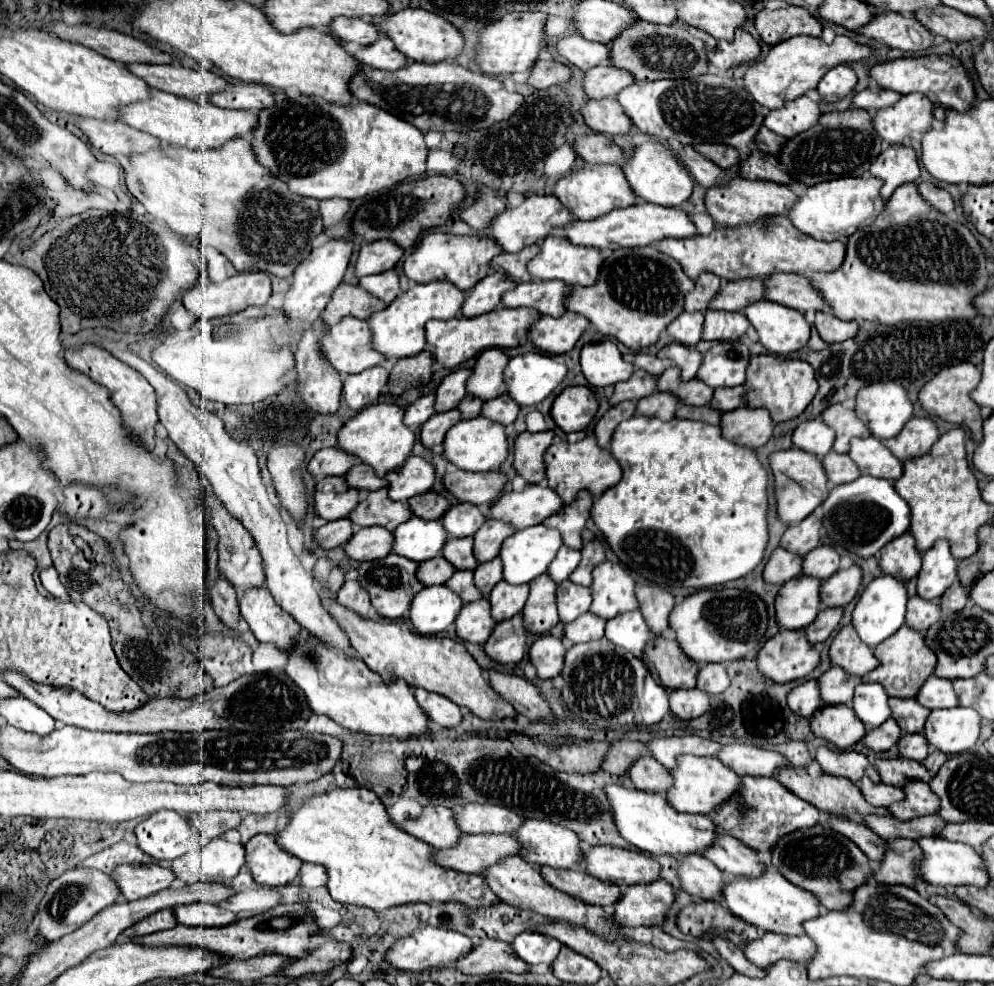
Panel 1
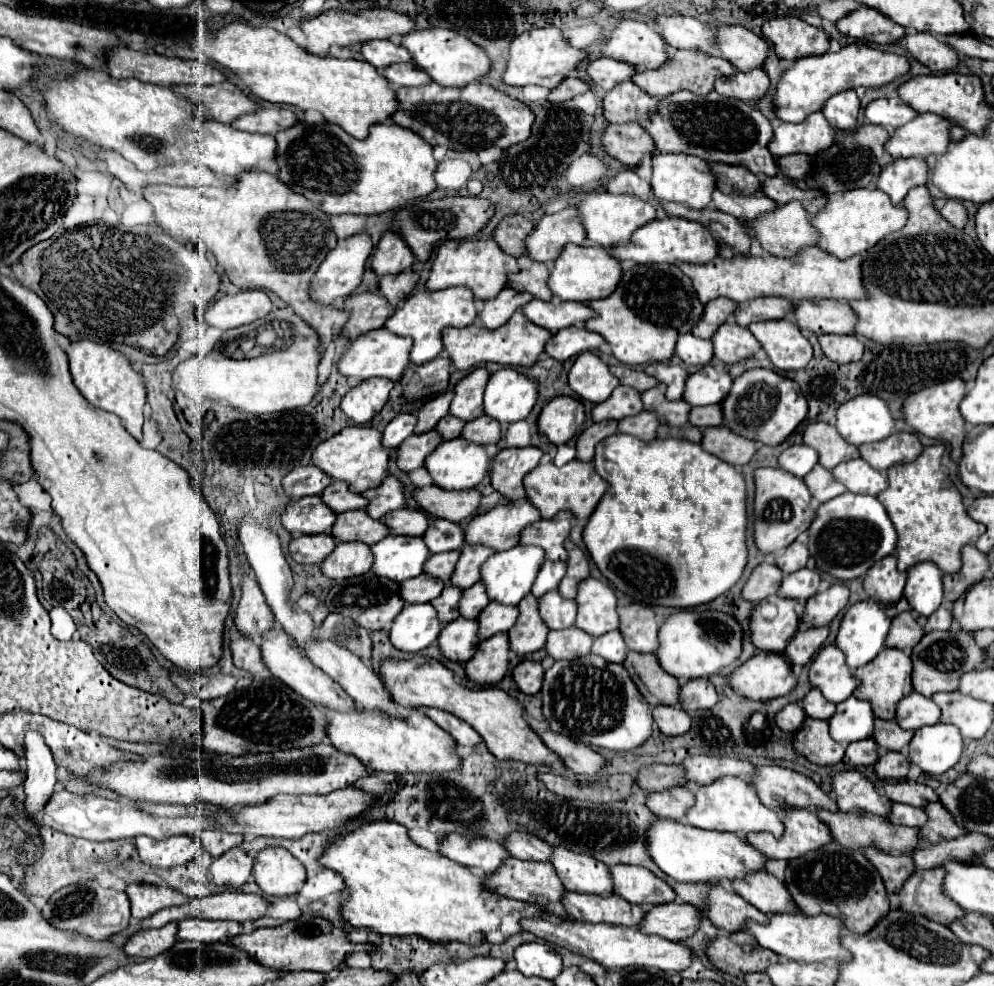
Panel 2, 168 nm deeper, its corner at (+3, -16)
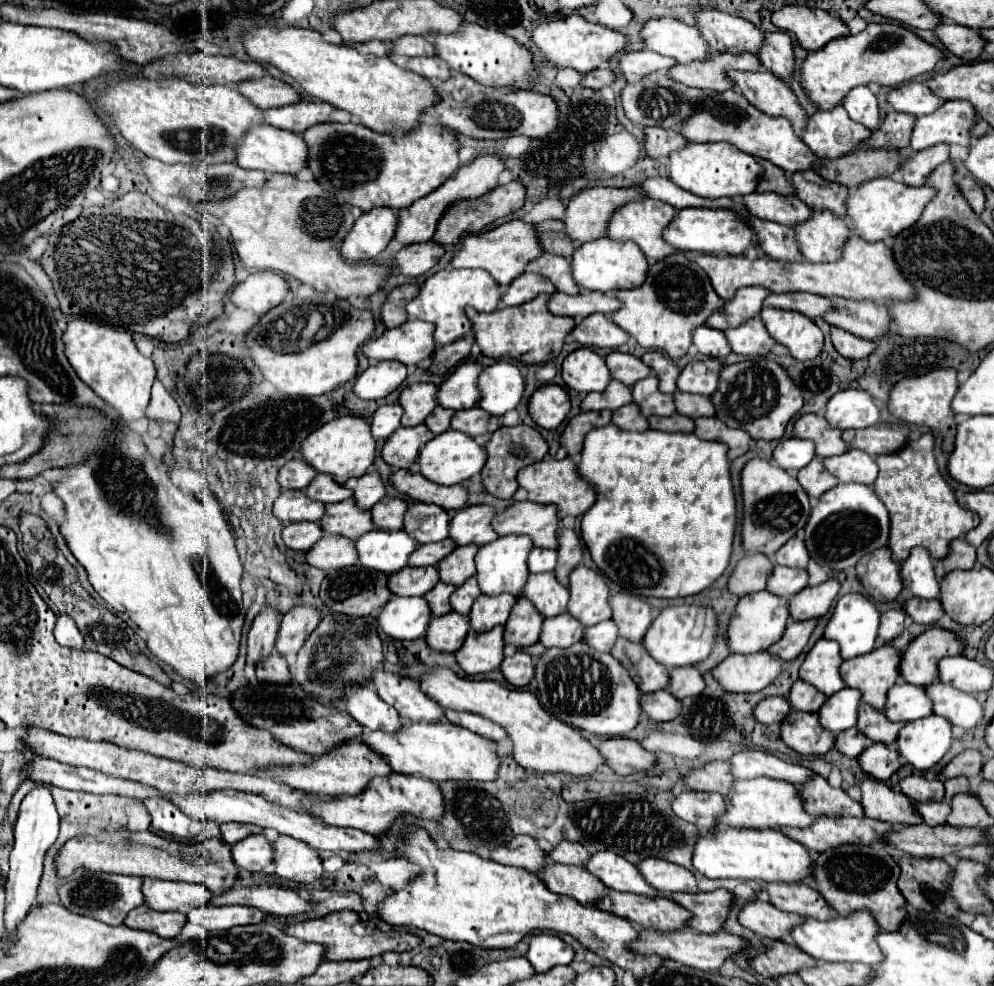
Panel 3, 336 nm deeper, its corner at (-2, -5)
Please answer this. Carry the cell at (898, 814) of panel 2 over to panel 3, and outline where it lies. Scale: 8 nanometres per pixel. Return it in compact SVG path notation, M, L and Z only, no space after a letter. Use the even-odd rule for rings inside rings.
M929 801L929 803L915 803L915 809L917 813L923 817L923 821L927 825L939 825L939 823L945 823L947 819L947 813L951 811L949 803L935 803L935 801Z

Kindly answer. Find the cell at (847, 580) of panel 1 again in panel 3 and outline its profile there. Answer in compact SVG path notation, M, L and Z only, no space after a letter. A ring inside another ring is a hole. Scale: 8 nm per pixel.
M827 579L817 587L807 587L799 591L791 597L791 619L803 621L823 617L831 609L839 589L841 583L837 579Z

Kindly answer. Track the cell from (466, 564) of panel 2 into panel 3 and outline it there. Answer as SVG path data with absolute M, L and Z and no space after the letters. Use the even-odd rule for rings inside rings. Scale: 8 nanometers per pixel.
M467 545L467 547L457 547L455 553L451 553L451 557L445 557L439 563L439 579L453 583L453 585L463 585L469 577L473 577L477 573L475 569L475 555L477 555L479 547L477 545Z

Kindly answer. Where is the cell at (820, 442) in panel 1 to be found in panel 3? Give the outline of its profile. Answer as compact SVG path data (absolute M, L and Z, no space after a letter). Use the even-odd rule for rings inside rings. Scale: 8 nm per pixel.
M799 437L779 441L779 445L773 451L775 463L787 471L803 469L813 457L815 457L815 443L809 439L799 439Z

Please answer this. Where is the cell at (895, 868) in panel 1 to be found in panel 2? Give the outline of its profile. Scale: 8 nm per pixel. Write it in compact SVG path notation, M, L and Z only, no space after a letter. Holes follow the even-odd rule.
M944 868L916 870L916 874L908 878L908 882L898 894L902 910L926 916L946 926L962 918L966 912L958 908L958 904L954 904L946 894L942 894L944 876L946 876Z

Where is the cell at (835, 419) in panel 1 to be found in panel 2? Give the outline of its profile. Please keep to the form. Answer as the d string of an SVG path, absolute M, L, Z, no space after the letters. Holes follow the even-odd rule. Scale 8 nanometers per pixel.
M812 422L804 430L804 444L812 446L818 452L818 464L826 470L832 470L836 464L858 458L858 448L842 440L842 436L836 432L834 426L826 422Z

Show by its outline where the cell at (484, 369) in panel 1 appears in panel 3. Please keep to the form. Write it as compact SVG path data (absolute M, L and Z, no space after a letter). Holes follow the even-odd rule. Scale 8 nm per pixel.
M463 363L459 365L439 387L439 405L447 409L473 409L479 403L479 375L483 365L479 363Z

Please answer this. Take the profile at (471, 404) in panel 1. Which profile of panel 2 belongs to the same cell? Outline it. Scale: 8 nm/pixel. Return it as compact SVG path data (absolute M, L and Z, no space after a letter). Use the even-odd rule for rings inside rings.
M446 414L446 416L436 424L436 432L442 436L442 440L452 440L452 438L458 438L458 436L460 436L462 426L464 426L464 420Z

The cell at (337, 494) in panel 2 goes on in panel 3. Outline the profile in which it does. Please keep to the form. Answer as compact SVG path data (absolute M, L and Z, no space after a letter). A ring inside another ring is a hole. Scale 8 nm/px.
M319 473L311 485L307 487L305 491L311 499L315 501L321 501L321 503L339 503L339 501L345 501L345 499L351 499L353 497L353 491L335 483L333 477L329 477L327 473Z

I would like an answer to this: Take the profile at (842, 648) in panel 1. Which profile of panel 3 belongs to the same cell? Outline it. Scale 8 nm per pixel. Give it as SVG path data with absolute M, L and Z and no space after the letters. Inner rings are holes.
M819 639L815 647L807 653L799 675L803 681L815 685L827 697L845 689L845 683L839 675L843 657L839 653L839 643L831 639Z

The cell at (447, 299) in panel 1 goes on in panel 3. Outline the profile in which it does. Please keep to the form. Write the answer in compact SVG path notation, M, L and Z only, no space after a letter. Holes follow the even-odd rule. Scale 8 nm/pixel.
M451 269L437 271L423 283L419 295L407 303L409 319L421 319L435 325L435 345L447 345L471 331L471 323L467 321L463 309L473 307L477 311L495 311L499 305L501 287L495 285L493 277L483 269Z

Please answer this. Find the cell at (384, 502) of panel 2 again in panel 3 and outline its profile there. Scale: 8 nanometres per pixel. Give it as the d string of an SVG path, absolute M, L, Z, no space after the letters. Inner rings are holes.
M377 471L351 479L345 483L345 487L353 489L353 493L355 493L353 499L357 501L357 505L361 509L371 509L377 501L381 501L385 497L385 483Z

